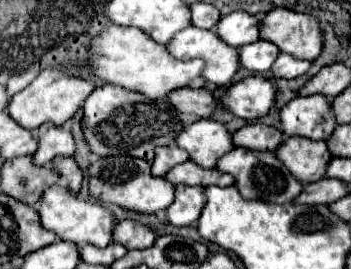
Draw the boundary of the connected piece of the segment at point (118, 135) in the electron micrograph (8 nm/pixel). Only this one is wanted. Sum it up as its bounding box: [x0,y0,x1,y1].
[82,85,182,163]

